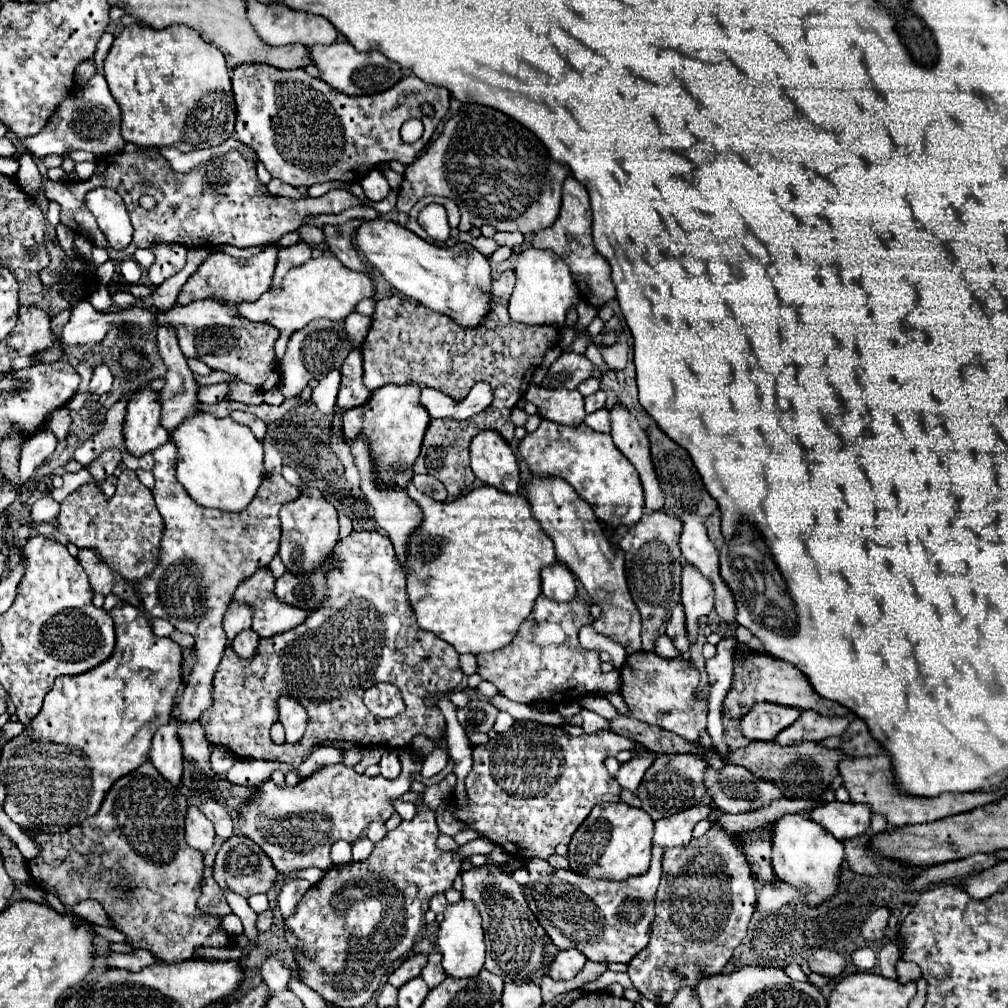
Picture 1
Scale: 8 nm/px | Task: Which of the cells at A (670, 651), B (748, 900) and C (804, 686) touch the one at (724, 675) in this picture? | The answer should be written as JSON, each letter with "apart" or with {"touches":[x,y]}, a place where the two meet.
{"A":"apart","B":"apart","C":{"touches":[729,689]}}

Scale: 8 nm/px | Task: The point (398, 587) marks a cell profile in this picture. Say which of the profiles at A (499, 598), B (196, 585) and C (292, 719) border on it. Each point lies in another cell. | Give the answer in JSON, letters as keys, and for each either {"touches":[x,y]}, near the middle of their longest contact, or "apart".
{"A":{"touches":[426,629]},"B":{"touches":[213,684]},"C":{"touches":[302,702]}}

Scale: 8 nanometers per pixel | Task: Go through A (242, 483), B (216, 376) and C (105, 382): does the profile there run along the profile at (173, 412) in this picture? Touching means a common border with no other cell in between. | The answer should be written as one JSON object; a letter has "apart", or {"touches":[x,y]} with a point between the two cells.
{"A":{"touches":[184,421]},"B":{"touches":[196,380]},"C":"apart"}

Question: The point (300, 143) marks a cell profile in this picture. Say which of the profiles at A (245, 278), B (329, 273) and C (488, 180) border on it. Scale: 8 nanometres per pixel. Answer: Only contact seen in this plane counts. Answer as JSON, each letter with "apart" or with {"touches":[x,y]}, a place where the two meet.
{"A":"apart","B":"apart","C":{"touches":[418,155]}}

